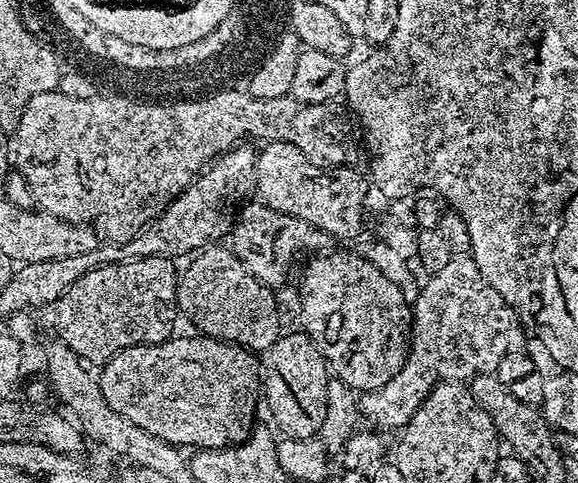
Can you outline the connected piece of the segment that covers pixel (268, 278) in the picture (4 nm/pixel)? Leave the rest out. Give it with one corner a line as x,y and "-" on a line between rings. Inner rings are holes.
259,200
246,203
238,211
237,219
229,233
231,251
237,254
242,264
254,277
272,290
279,289
278,287
286,282
300,257
306,259
326,253
332,242
331,236
313,226
312,223
273,210

